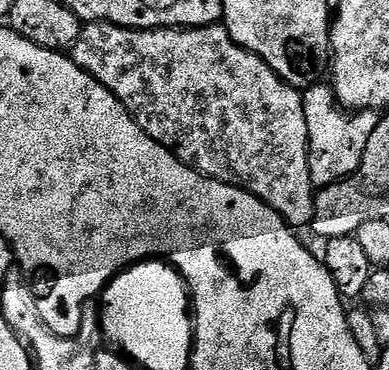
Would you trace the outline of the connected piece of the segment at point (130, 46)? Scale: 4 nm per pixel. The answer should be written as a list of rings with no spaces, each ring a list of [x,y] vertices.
[[[87,23],[82,29],[82,37],[75,42],[72,49],[72,59],[90,76],[96,77],[116,98],[129,108],[134,114],[140,127],[146,131],[156,142],[160,142],[170,149],[184,164],[190,165],[203,176],[219,180],[225,184],[233,184],[235,188],[243,188],[246,192],[262,200],[269,208],[274,208],[280,215],[286,217],[291,225],[313,225],[316,185],[311,168],[311,146],[309,119],[306,117],[306,104],[303,93],[289,81],[284,80],[274,72],[254,52],[242,47],[229,31],[222,26],[205,28],[155,28],[153,30],[139,30],[136,28],[122,28],[119,25],[107,23]]]

